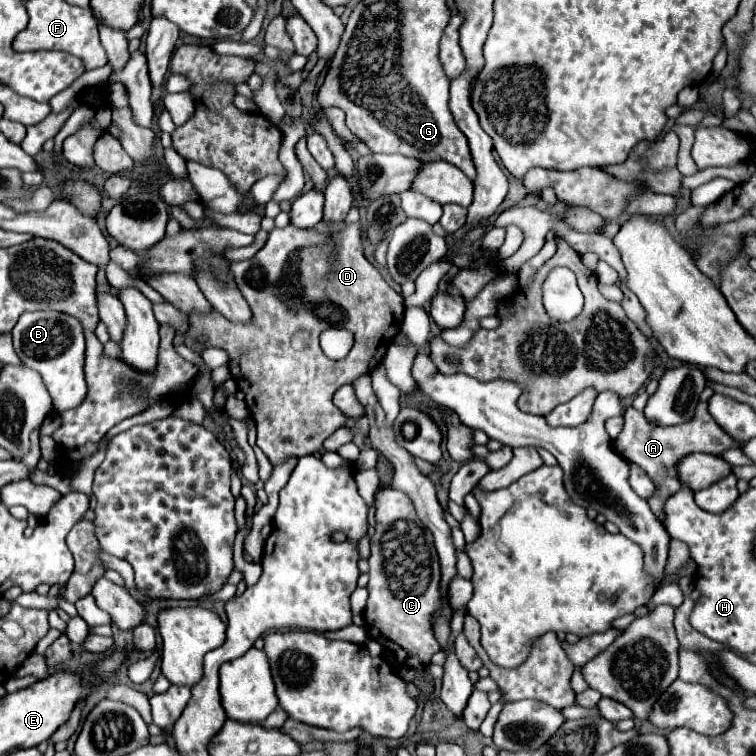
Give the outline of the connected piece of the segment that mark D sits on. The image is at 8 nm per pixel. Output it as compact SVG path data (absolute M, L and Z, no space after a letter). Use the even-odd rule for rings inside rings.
M320 221L310 229L298 229L294 225L272 229L262 251L252 259L232 263L232 275L254 313L252 325L232 325L216 311L212 311L212 317L190 317L192 329L186 345L198 353L206 347L220 347L230 353L230 373L246 395L246 405L258 429L256 445L268 455L272 465L290 455L312 455L322 449L326 437L346 425L348 417L334 405L332 397L342 385L368 373L360 372L360 361L367 361L363 362L365 365L372 361L373 352L382 349L382 343L386 345L398 335L404 315L404 297L400 291L392 289L382 273L366 259L360 223L346 221ZM330 327L354 331L354 347L346 359L332 361L322 353L320 333ZM200 333L208 337L204 345L196 345L192 341Z

